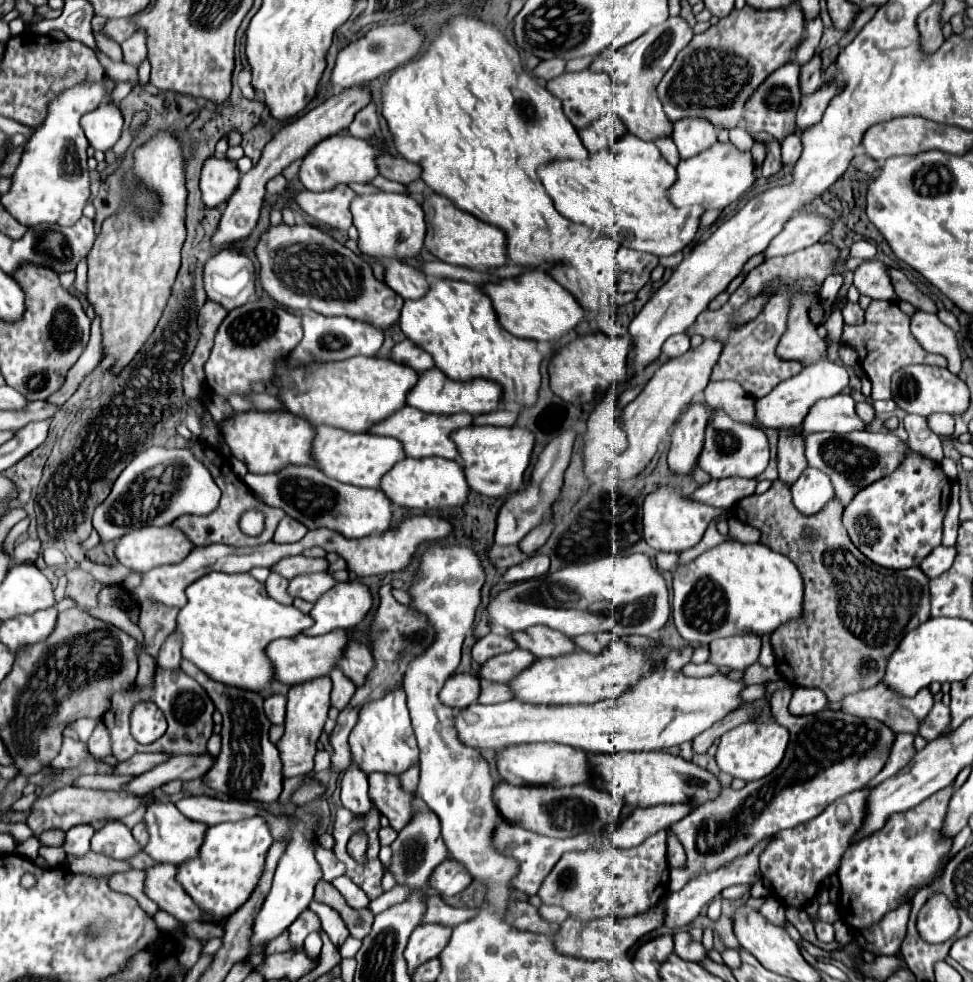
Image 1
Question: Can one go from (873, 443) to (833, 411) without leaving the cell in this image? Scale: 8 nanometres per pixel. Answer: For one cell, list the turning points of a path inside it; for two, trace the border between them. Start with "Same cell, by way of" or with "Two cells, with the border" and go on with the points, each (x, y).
Two cells, with the border (803, 434), (812, 434), (817, 432), (832, 432), (836, 433), (836, 435), (847, 435), (851, 432), (867, 431)

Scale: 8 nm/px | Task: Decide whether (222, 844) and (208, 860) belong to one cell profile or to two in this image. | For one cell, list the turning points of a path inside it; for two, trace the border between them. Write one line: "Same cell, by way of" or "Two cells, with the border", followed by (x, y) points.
Same cell, by way of (208, 845)

